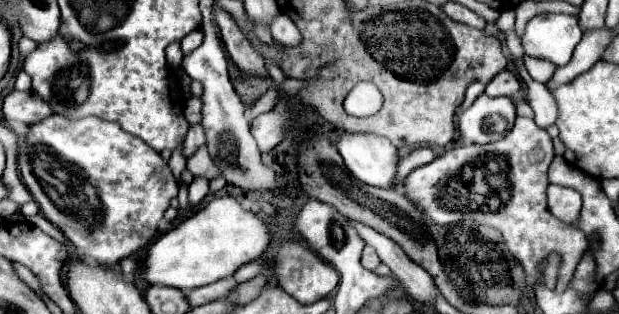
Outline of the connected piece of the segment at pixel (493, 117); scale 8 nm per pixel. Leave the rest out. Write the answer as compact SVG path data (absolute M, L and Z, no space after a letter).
M482 93L458 117L458 129L466 141L494 143L502 139L516 121L516 105L510 97L488 97Z

